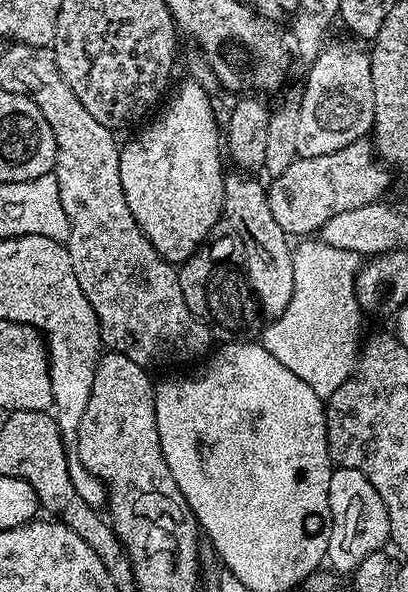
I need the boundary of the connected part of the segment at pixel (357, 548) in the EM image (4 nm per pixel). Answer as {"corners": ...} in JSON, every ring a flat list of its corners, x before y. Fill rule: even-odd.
{"corners":[[336,467,329,478,329,510,331,533,327,560,339,572,354,573,355,567,369,554,380,551,388,543,391,527,381,494,361,474,361,470]]}

